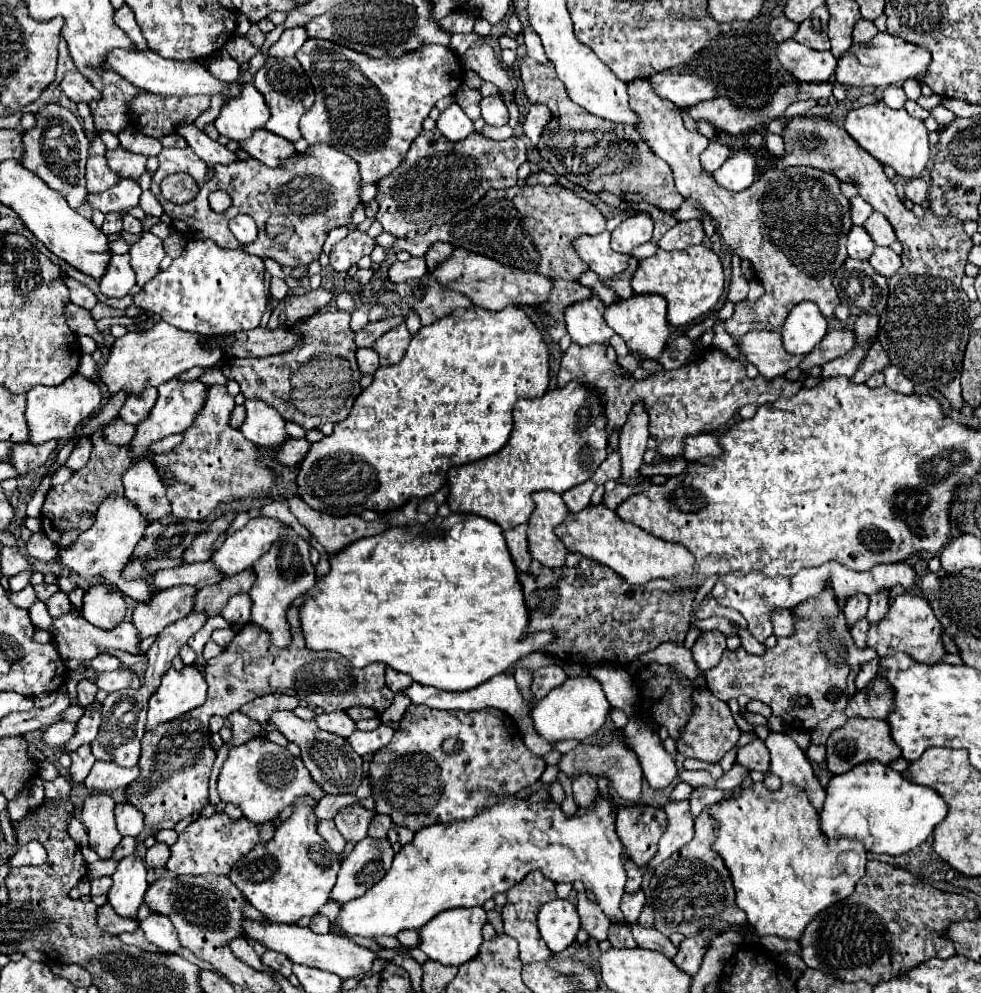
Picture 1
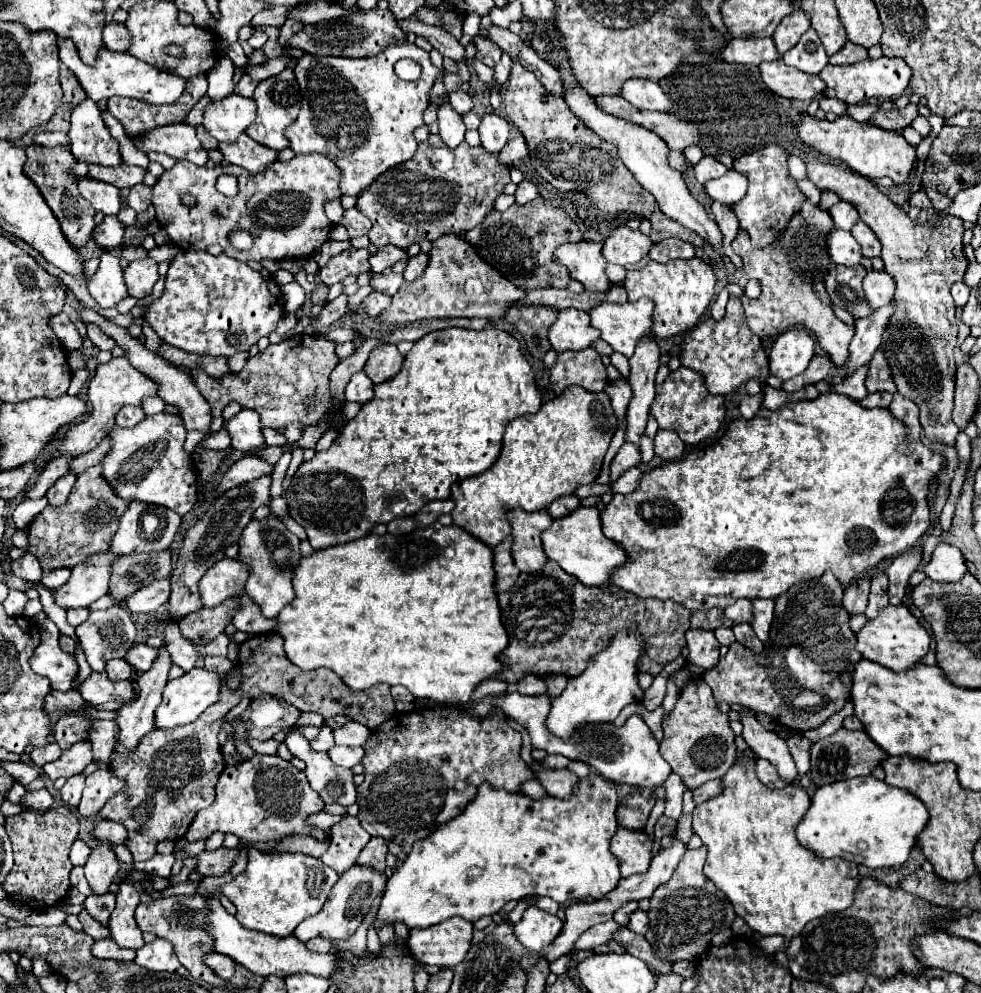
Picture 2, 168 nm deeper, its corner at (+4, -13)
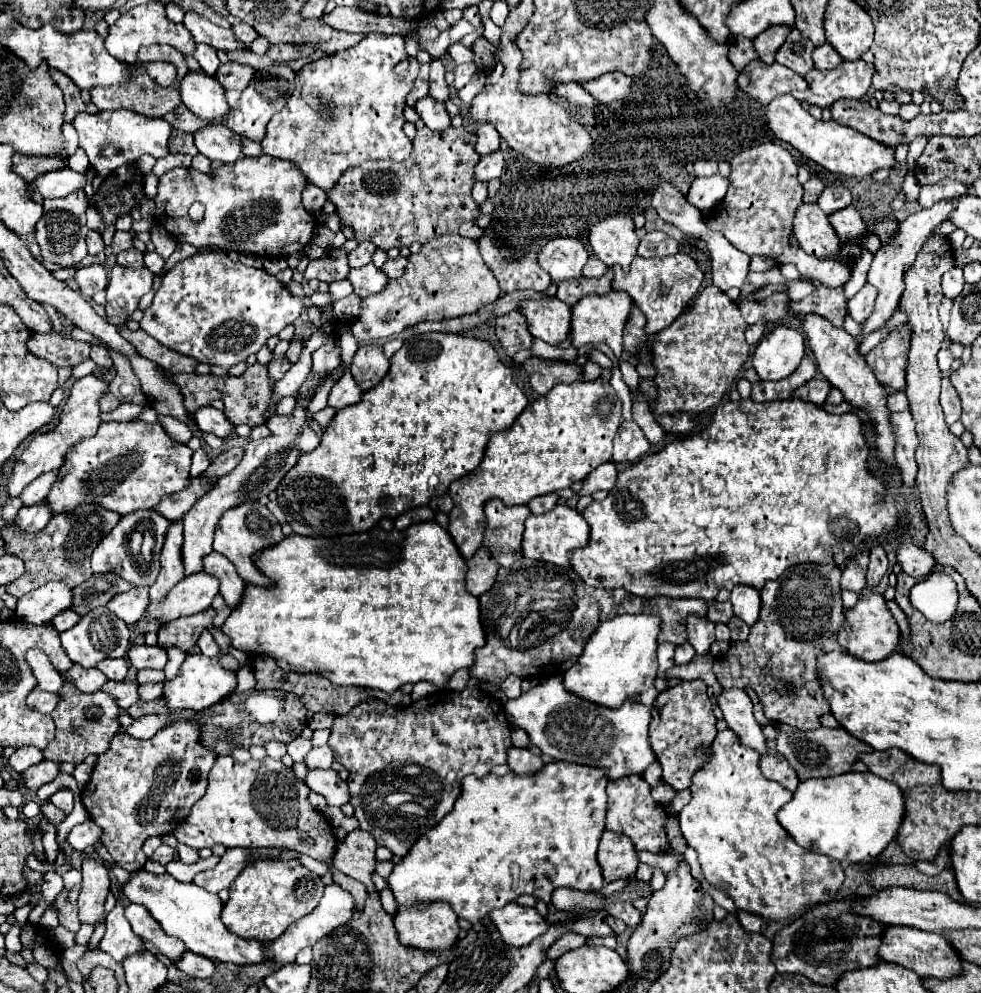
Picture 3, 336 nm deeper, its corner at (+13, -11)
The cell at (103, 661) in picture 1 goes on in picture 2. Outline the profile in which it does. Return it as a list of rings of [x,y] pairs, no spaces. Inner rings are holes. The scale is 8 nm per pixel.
[[[111,660],[111,664],[107,664],[105,672],[115,682],[117,680],[129,680],[131,678],[131,666],[125,660]]]

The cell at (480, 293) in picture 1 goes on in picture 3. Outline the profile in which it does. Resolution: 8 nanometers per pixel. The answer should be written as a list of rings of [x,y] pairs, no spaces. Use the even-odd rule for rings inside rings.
[[[446,234],[422,244],[420,252],[410,254],[406,272],[390,280],[380,294],[362,300],[362,314],[350,324],[358,342],[388,340],[424,320],[446,320],[474,314],[500,296],[500,286],[482,262],[474,240],[460,234]]]

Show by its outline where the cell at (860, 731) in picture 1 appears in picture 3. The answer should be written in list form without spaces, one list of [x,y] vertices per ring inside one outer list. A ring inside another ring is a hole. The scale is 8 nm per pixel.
[[[820,726],[816,730],[798,732],[798,734],[792,734],[792,736],[778,734],[776,742],[778,742],[778,746],[776,746],[778,752],[784,754],[784,758],[796,770],[796,774],[802,782],[810,780],[810,778],[826,778],[826,776],[846,774],[846,772],[852,770],[852,764],[858,760],[858,754],[872,752],[872,748],[868,744],[854,738],[844,728],[824,728],[824,726]]]

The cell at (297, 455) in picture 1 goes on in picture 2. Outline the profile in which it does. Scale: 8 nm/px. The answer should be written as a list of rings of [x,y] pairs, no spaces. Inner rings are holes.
[[[243,456],[235,464],[231,464],[231,468],[223,474],[221,482],[215,486],[215,494],[223,494],[229,488],[251,482],[267,472],[273,472],[273,464],[267,464],[265,460],[261,460],[257,456]]]

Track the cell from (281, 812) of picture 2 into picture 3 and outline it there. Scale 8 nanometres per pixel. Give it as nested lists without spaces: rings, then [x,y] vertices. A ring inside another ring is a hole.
[[[220,756],[208,774],[206,794],[192,806],[188,818],[174,830],[174,836],[180,844],[196,850],[214,844],[224,844],[226,848],[282,846],[316,860],[326,860],[336,852],[334,830],[328,820],[310,806],[308,794],[308,786],[280,760],[266,756],[264,760],[240,764],[230,756]]]

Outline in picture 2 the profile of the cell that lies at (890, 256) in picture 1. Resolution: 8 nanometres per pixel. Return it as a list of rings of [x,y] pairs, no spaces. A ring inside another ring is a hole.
[[[871,270],[863,280],[863,290],[865,290],[865,300],[869,308],[877,310],[881,306],[887,306],[893,300],[895,282],[885,270]]]

